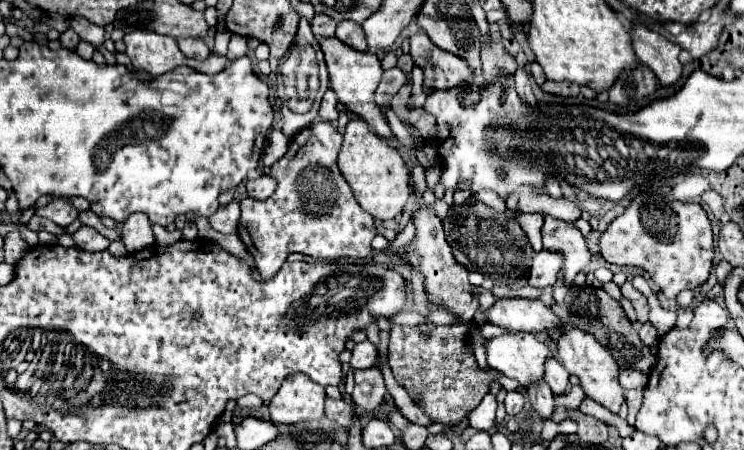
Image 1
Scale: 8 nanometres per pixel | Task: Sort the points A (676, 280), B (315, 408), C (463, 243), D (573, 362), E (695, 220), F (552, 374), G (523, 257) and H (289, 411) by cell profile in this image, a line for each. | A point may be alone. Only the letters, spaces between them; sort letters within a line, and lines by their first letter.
A E
B H
C G
D
F

